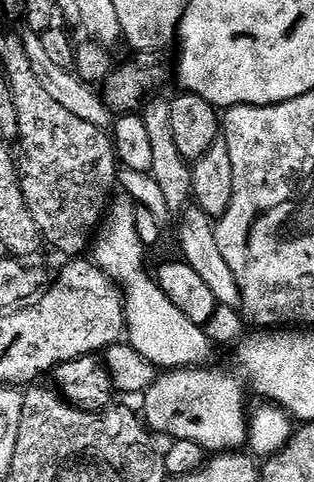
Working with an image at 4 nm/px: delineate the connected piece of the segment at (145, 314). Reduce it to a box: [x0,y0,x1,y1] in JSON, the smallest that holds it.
[93,192,247,455]

